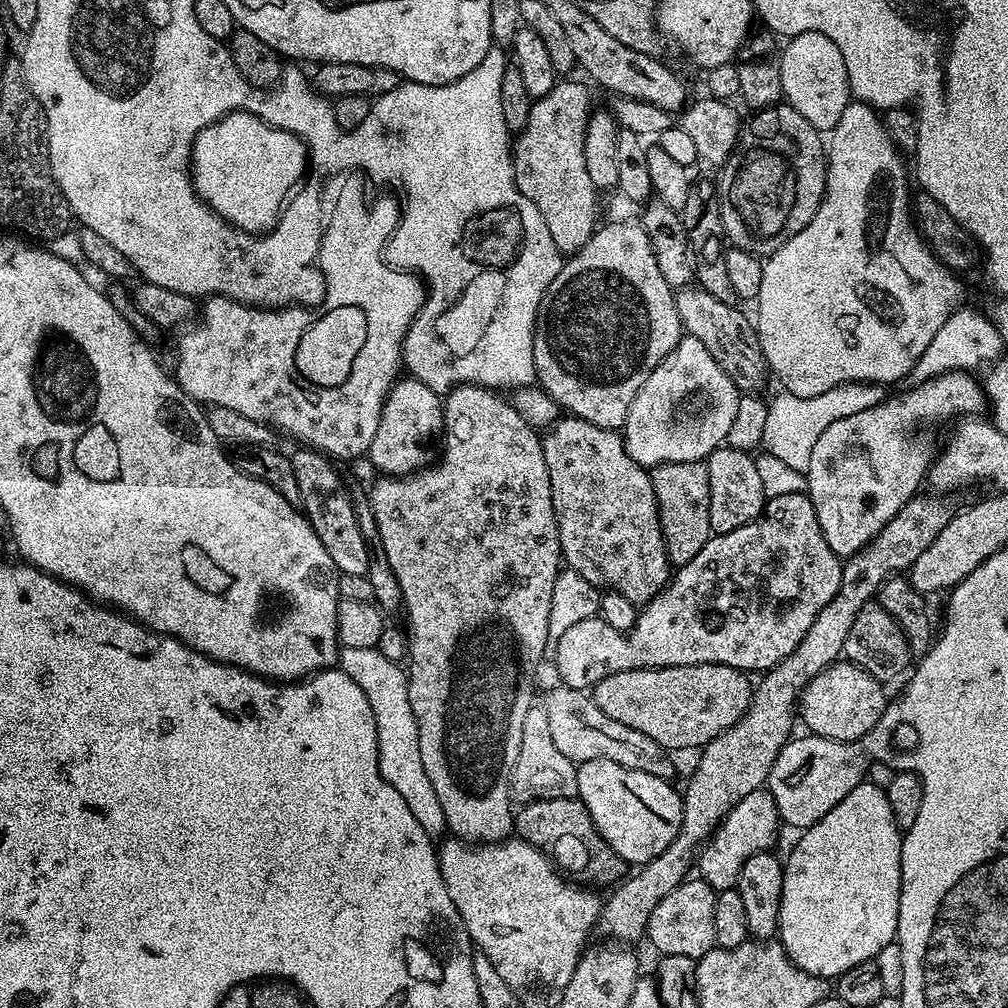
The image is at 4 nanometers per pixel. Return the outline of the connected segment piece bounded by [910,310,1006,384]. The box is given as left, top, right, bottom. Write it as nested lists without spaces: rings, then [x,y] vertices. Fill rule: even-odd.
[[[957,310],[950,318],[946,318],[942,330],[934,334],[934,342],[930,342],[930,346],[926,346],[926,350],[917,358],[910,373],[916,384],[951,371],[975,373],[976,368],[987,369],[1001,358],[1006,345],[1000,341],[998,330],[992,325],[991,319],[987,315],[979,316],[976,312],[964,311]]]

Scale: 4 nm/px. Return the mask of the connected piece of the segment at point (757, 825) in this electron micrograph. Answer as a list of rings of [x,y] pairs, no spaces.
[[[767,787],[754,790],[754,794],[746,794],[746,798],[742,798],[742,802],[734,805],[730,814],[726,814],[726,818],[720,821],[715,832],[700,849],[699,875],[717,892],[735,888],[742,866],[746,866],[746,862],[754,858],[754,854],[775,849],[776,835],[779,834],[780,828],[782,828],[781,816]]]

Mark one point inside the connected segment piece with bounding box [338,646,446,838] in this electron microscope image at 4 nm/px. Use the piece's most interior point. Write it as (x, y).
(385, 683)

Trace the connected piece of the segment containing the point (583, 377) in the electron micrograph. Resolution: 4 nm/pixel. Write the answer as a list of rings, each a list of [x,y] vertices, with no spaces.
[[[639,219],[632,220],[612,220],[609,224],[601,223],[593,231],[592,236],[586,242],[586,246],[579,248],[575,254],[569,255],[564,264],[558,270],[558,278],[550,282],[546,294],[540,303],[540,315],[534,330],[534,366],[536,367],[536,380],[539,387],[552,401],[560,405],[565,413],[579,416],[580,419],[590,422],[599,428],[623,429],[630,406],[638,394],[638,390],[646,382],[646,378],[656,367],[678,346],[682,337],[682,327],[678,314],[678,306],[675,305],[674,290],[662,278],[662,270],[658,270],[658,262],[654,262],[654,252],[650,250],[650,240],[646,238],[646,230],[639,222]]]

